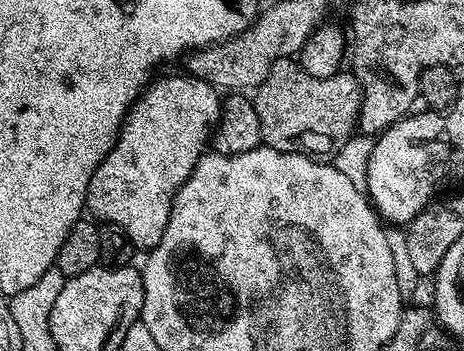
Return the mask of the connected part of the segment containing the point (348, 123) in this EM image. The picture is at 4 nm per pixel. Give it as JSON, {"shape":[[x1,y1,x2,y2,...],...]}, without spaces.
{"shape":[[297,59,277,60,268,70,268,78,260,82,252,99,256,106,256,118,260,118,262,144,281,152,301,152,304,156,330,158,355,135,358,111,362,105,362,87,353,71,339,70,328,78,314,78,306,73]]}

